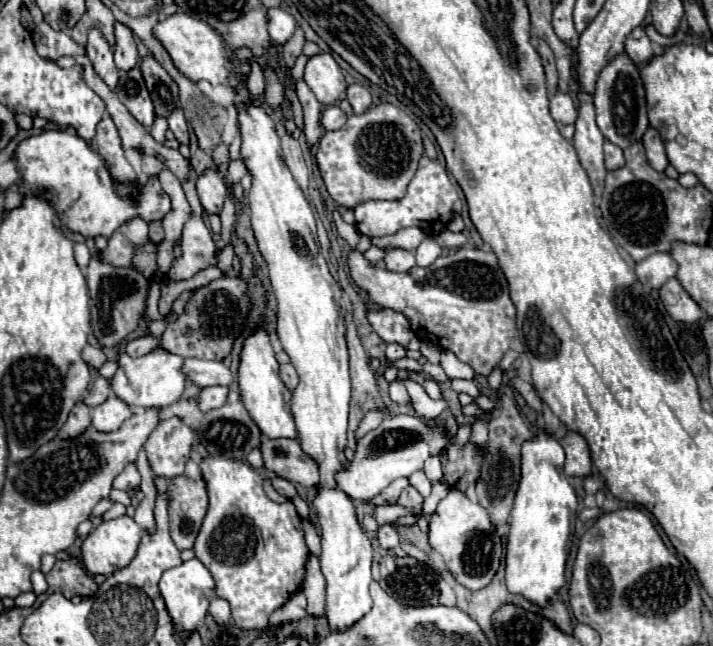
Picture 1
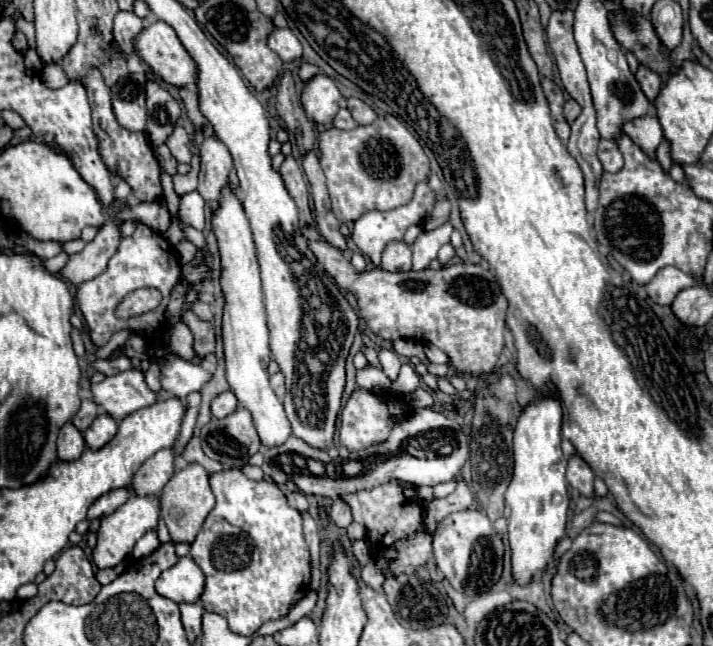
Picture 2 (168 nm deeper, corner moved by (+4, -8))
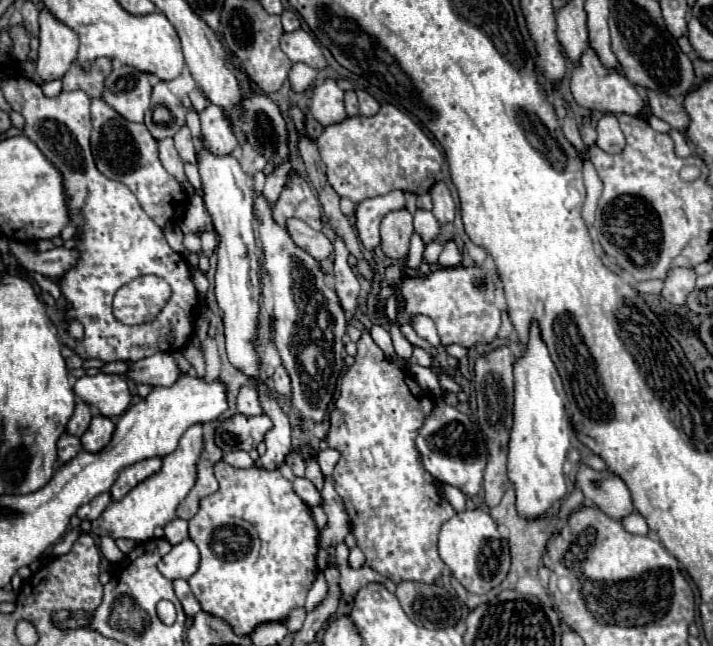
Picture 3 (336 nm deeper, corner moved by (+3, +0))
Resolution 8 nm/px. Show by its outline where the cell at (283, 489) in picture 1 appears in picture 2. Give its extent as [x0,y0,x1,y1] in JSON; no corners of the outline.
[288,492,308,512]

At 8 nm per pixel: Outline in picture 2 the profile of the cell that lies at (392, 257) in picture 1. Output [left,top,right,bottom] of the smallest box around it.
[382,240,412,272]

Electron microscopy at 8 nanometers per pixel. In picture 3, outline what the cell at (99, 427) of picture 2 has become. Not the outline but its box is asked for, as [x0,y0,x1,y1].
[81,414,115,452]

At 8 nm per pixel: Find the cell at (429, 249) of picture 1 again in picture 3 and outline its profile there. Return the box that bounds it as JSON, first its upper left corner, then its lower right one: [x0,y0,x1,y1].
[413,210,443,244]

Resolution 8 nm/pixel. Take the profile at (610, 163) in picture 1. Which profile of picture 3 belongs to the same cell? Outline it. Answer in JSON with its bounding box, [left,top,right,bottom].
[597,114,625,154]

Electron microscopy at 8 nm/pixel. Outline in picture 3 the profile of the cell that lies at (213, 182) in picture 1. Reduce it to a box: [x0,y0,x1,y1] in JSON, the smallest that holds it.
[201,104,239,156]

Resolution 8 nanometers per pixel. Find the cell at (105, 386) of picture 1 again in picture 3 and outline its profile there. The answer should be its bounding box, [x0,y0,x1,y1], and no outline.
[67,400,93,436]

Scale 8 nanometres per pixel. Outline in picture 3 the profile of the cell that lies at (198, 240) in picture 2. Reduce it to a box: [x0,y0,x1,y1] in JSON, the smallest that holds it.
[201,232,217,256]

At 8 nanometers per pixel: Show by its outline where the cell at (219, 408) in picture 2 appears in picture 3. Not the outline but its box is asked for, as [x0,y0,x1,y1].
[237,384,263,416]

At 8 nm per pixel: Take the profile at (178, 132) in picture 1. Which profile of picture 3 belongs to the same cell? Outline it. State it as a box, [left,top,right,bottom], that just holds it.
[175,126,195,162]

